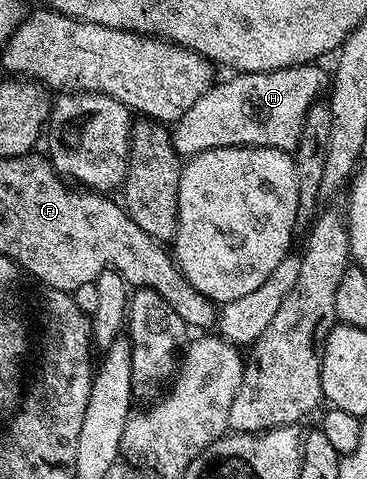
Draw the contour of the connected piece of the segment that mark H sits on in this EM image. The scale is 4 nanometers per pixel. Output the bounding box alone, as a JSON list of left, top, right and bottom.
[171,64,330,156]

